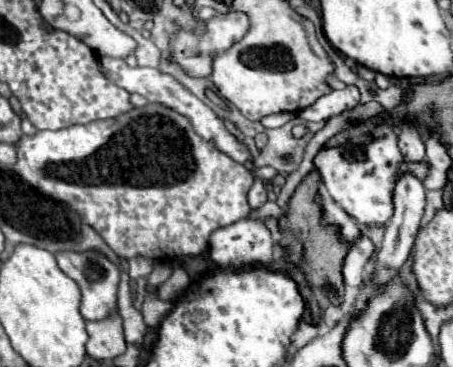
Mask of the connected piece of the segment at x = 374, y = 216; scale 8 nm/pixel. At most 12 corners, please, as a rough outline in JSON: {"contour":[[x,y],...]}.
{"contour":[[380,123],[364,161],[322,149],[314,165],[330,197],[362,227],[392,217],[394,173],[404,163],[394,127]]}

